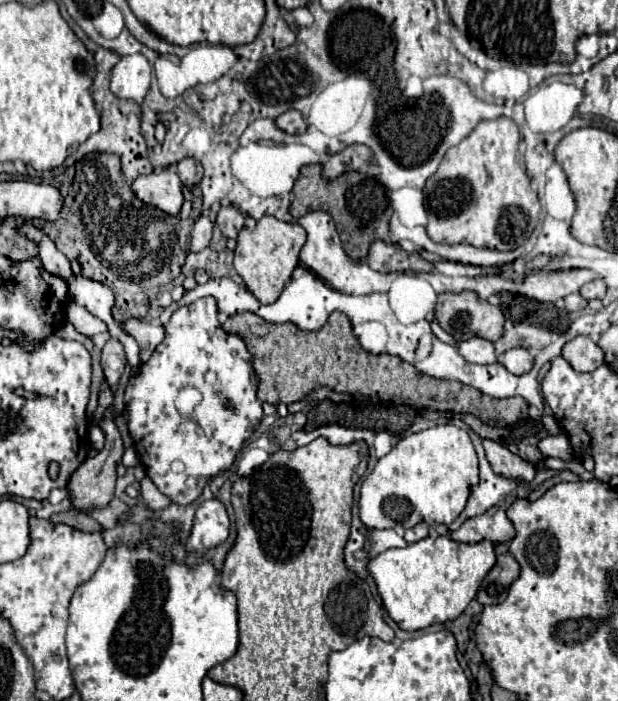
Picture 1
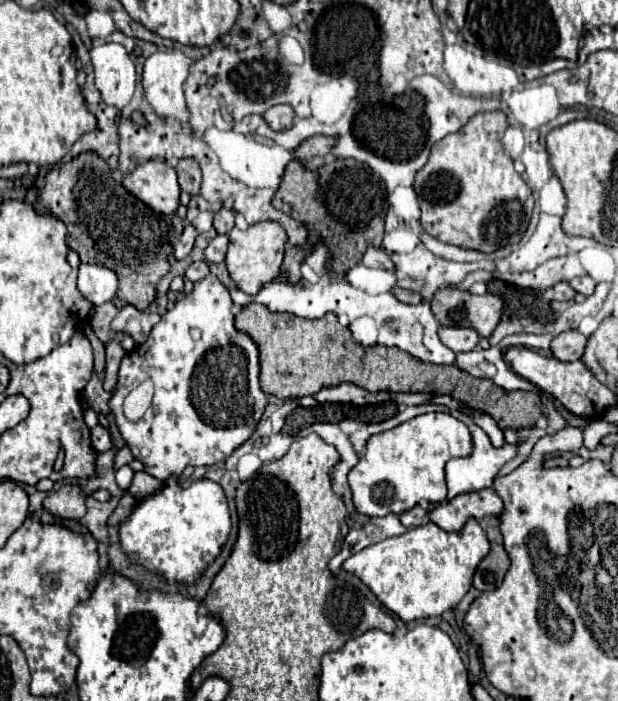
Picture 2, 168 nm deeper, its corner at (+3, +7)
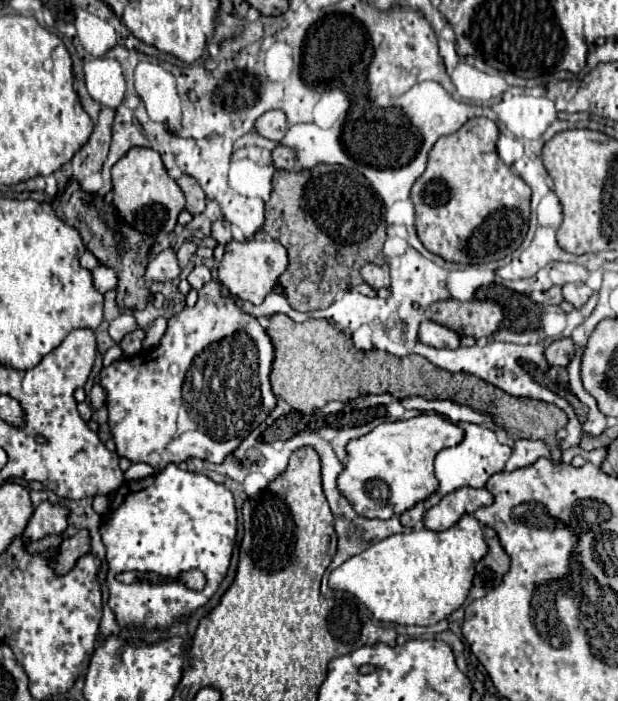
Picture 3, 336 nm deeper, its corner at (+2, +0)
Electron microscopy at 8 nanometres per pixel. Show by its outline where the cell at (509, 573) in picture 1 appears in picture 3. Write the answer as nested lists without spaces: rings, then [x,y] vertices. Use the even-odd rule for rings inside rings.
[[[485,528],[485,542],[489,546],[489,552],[483,556],[483,560],[477,564],[477,576],[475,576],[475,586],[483,586],[487,590],[495,588],[503,574],[509,570],[509,556],[499,544],[499,538],[493,528]]]

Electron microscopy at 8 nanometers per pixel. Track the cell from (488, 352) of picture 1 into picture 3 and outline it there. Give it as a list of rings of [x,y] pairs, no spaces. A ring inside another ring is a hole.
[[[423,320],[419,324],[419,342],[433,346],[433,348],[457,348],[459,346],[459,336],[431,320]]]

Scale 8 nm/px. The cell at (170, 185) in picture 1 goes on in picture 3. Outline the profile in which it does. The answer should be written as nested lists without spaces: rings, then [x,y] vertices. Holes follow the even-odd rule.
[[[139,146],[131,148],[111,168],[111,180],[113,180],[113,206],[125,224],[147,236],[173,232],[177,216],[181,214],[181,210],[185,210],[185,194],[181,192],[177,182],[169,178],[159,152]]]

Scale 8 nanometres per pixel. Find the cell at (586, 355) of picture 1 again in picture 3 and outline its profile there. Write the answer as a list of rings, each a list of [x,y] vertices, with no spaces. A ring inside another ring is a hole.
[[[561,338],[551,342],[545,348],[545,358],[549,362],[549,366],[567,366],[573,358],[573,340],[571,338]]]

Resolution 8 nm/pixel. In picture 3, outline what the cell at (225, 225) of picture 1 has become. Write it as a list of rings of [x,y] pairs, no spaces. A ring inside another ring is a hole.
[[[217,220],[217,222],[213,222],[211,238],[215,238],[217,244],[221,244],[221,246],[225,246],[227,242],[231,242],[231,224],[229,224],[227,220]]]

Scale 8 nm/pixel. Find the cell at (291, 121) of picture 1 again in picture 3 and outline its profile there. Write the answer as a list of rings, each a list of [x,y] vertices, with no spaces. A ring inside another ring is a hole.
[[[269,110],[263,116],[257,118],[255,122],[255,130],[269,140],[281,140],[281,136],[285,136],[287,132],[287,120],[285,114],[281,110]]]

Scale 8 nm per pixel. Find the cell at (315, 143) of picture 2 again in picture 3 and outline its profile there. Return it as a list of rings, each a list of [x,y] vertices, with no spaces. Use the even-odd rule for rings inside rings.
[[[277,146],[273,152],[271,152],[271,162],[275,168],[283,168],[283,170],[295,170],[295,156],[293,156],[293,150],[291,148],[285,148],[285,146]]]

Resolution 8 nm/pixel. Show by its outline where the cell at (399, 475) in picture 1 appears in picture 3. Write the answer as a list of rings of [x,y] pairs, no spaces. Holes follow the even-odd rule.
[[[419,414],[409,420],[383,422],[369,434],[347,442],[347,462],[337,478],[339,492],[363,518],[391,518],[437,490],[433,460],[441,448],[461,442],[461,428],[441,414]]]

